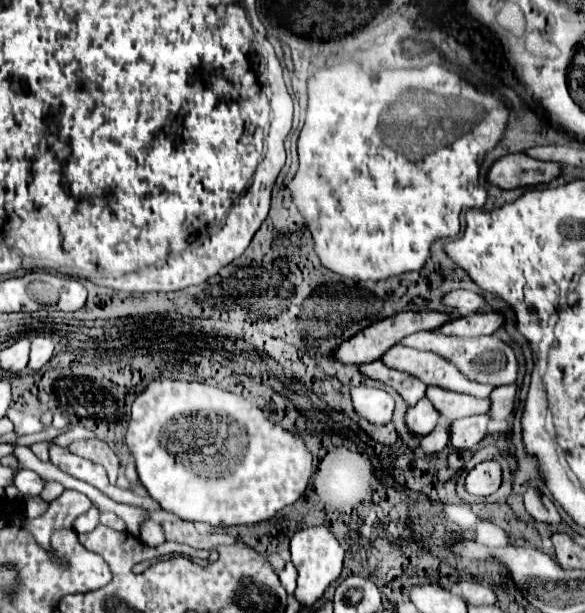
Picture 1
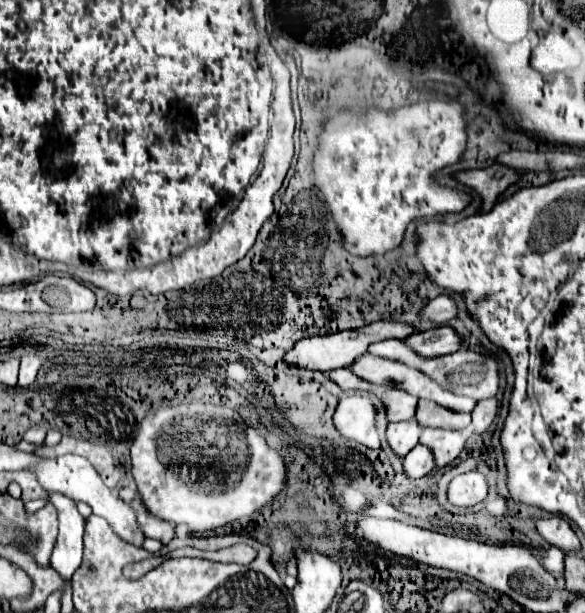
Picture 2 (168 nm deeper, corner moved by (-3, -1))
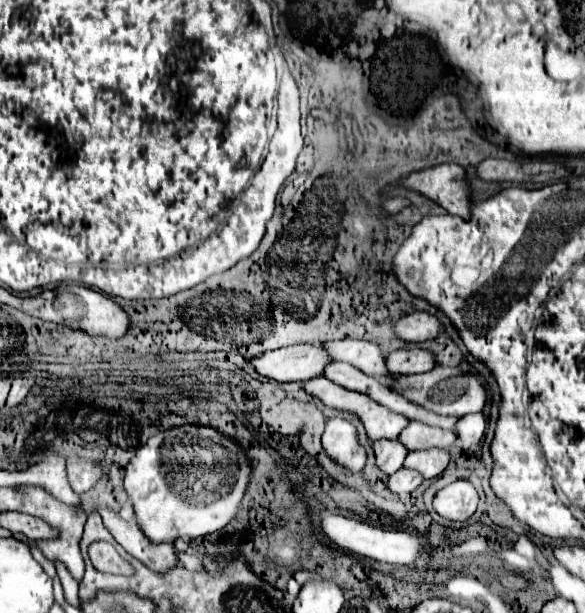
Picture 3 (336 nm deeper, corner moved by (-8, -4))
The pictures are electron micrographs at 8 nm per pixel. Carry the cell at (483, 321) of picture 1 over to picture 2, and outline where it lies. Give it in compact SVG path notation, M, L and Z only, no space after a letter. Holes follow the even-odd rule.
M435 326L431 330L411 334L405 342L413 350L419 350L419 354L433 356L457 352L463 346L463 336L457 334L457 330L451 326Z

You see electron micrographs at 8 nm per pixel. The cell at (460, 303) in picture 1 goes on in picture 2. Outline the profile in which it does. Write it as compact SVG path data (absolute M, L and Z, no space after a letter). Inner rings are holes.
M441 294L435 300L431 300L425 308L423 308L423 318L435 322L435 324L447 324L449 320L453 320L457 316L457 302L455 298Z

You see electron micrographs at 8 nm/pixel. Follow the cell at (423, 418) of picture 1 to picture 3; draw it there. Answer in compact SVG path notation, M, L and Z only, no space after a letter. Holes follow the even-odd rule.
M396 439L376 441L376 443L372 443L372 449L374 449L374 457L376 457L376 467L386 475L396 473L402 467L404 457L408 455L404 445L400 445Z

